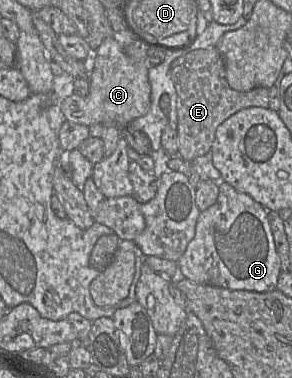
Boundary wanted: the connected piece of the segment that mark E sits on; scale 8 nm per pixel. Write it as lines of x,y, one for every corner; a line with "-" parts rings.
215,46
193,50
177,58
170,67
177,94
178,155
193,161
211,151
218,126
236,112
249,107
269,107
269,89
238,92
229,87
224,60

